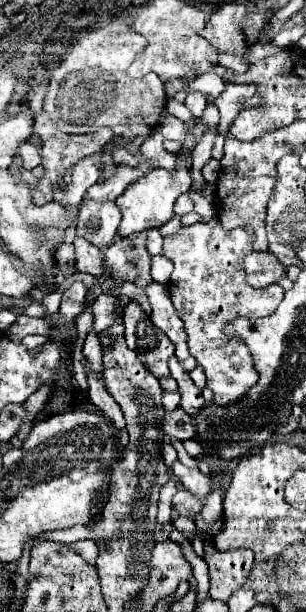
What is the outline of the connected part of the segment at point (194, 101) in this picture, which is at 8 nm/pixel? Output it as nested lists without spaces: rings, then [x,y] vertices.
[[[189,92],[185,99],[185,106],[193,114],[202,114],[207,106],[206,97],[200,92]]]

